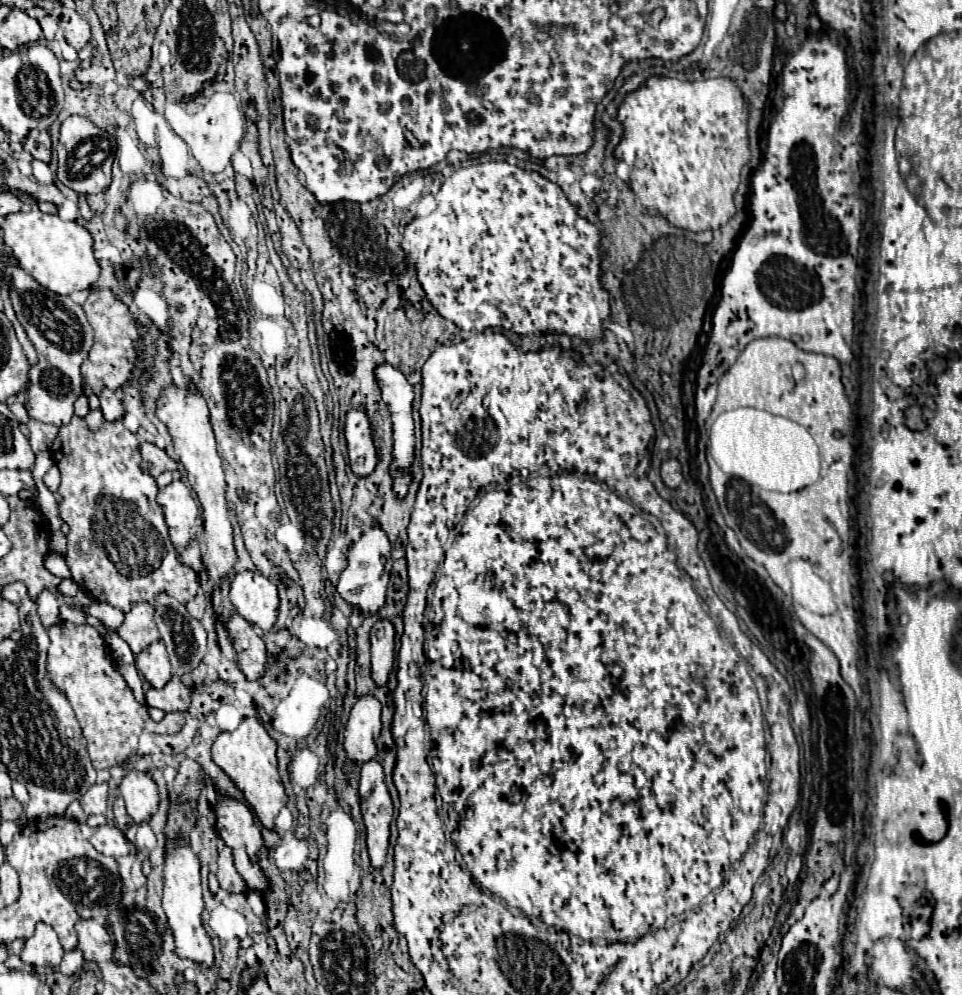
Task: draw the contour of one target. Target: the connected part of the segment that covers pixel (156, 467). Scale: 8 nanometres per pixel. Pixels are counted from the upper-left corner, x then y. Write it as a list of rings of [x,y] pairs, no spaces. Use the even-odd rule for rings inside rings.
[[[141,443],[141,469],[149,473],[151,477],[161,475],[163,471],[175,471],[177,463],[159,447],[153,443]]]

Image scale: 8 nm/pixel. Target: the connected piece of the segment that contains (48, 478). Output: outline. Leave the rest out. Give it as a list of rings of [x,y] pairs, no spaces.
[[[55,465],[47,471],[47,475],[43,477],[43,483],[47,485],[47,489],[51,493],[57,493],[57,489],[59,489],[59,469]]]

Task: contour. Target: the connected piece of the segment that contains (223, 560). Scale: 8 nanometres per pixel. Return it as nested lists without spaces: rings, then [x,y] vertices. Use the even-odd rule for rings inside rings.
[[[183,375],[181,383],[175,379],[169,387],[165,387],[157,401],[155,417],[165,423],[173,437],[175,453],[179,455],[179,461],[183,463],[189,483],[193,491],[199,495],[201,507],[203,507],[203,525],[205,525],[205,549],[203,549],[203,561],[209,571],[211,583],[217,587],[217,583],[223,579],[223,575],[233,567],[235,563],[235,549],[233,549],[233,529],[227,517],[227,503],[223,497],[225,491],[225,479],[221,469],[221,459],[215,449],[215,437],[213,427],[209,423],[209,409],[205,397],[195,389],[193,379]]]

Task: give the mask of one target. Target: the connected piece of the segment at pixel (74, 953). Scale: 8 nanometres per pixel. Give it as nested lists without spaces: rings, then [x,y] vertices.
[[[71,949],[71,951],[65,953],[59,969],[61,969],[63,975],[75,975],[77,971],[81,971],[83,961],[85,961],[85,959],[83,959],[83,953],[81,953],[79,949]]]

